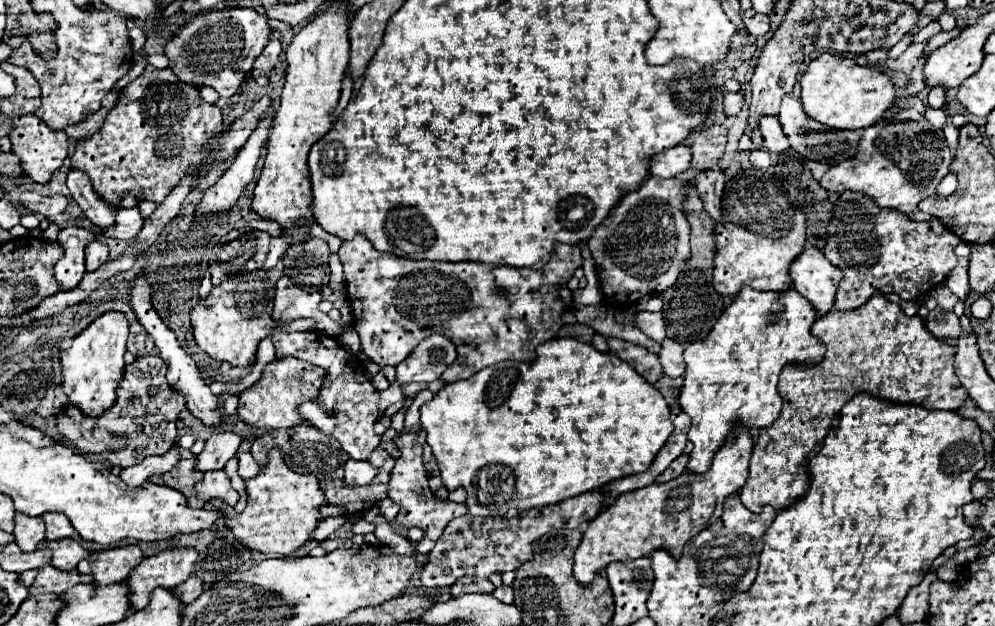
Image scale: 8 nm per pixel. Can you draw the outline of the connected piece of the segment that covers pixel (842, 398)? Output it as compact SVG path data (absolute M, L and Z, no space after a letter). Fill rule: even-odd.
M876 293L866 305L854 311L834 309L832 313L820 317L812 325L812 335L826 345L824 361L818 365L790 365L782 371L778 383L778 391L782 397L780 417L772 427L760 431L754 445L754 453L750 459L750 477L740 491L742 503L754 513L760 513L764 505L772 505L776 511L782 511L802 499L804 493L808 493L808 459L814 453L816 445L822 447L826 433L832 429L834 417L856 393L870 393L892 403L922 405L924 409L942 411L958 411L968 399L966 389L960 385L954 373L954 349L948 347L946 341L936 339L926 329L920 317L906 317L900 305L886 301L880 293Z

